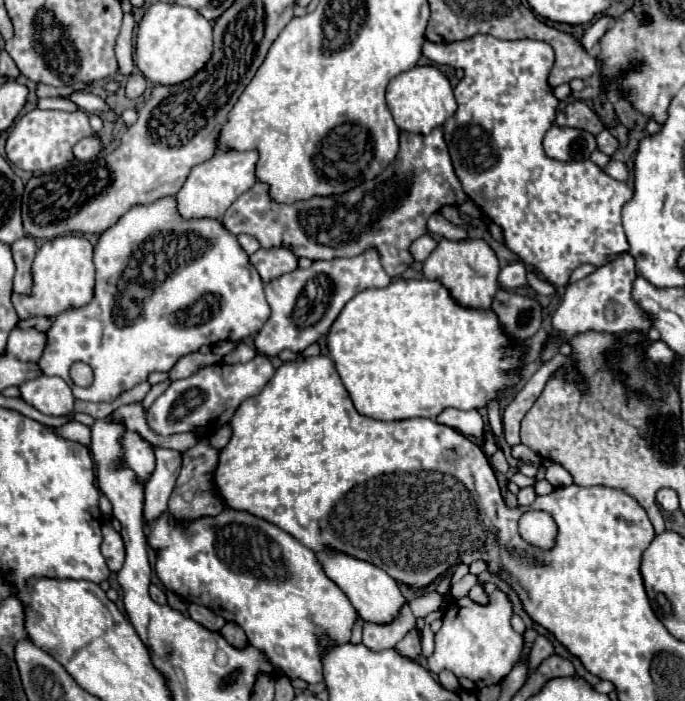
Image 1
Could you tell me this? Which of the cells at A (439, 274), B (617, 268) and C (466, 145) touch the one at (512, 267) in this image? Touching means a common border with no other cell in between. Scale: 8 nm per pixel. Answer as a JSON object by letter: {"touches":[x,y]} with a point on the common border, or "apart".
{"A":{"touches":[497,279]},"B":"apart","C":{"touches":[522,262]}}

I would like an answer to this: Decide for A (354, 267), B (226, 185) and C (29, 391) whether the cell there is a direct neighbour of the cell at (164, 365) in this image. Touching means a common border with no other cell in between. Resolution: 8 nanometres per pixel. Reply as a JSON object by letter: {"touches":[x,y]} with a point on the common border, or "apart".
{"A":{"touches":[269,310]},"B":{"touches":[191,218]},"C":{"touches":[64,381]}}

